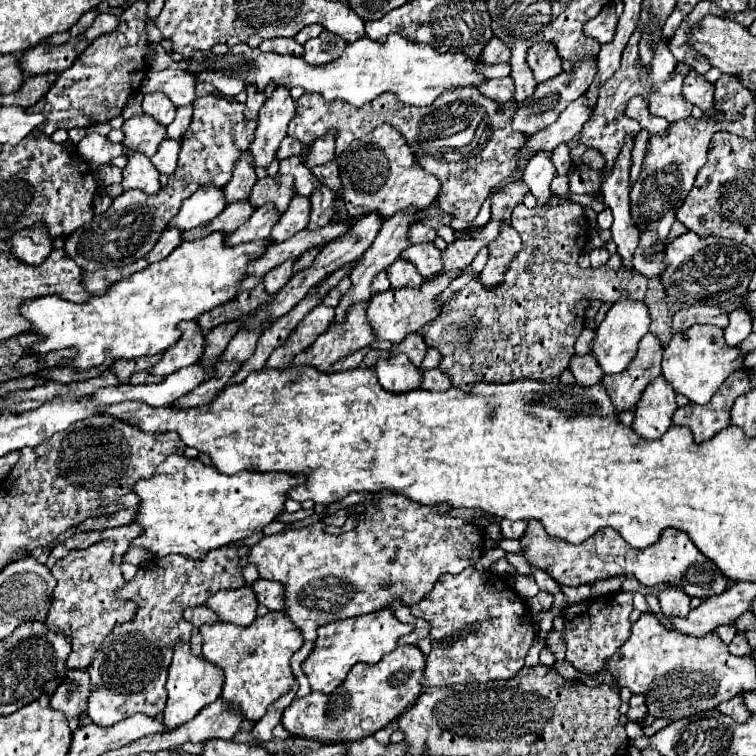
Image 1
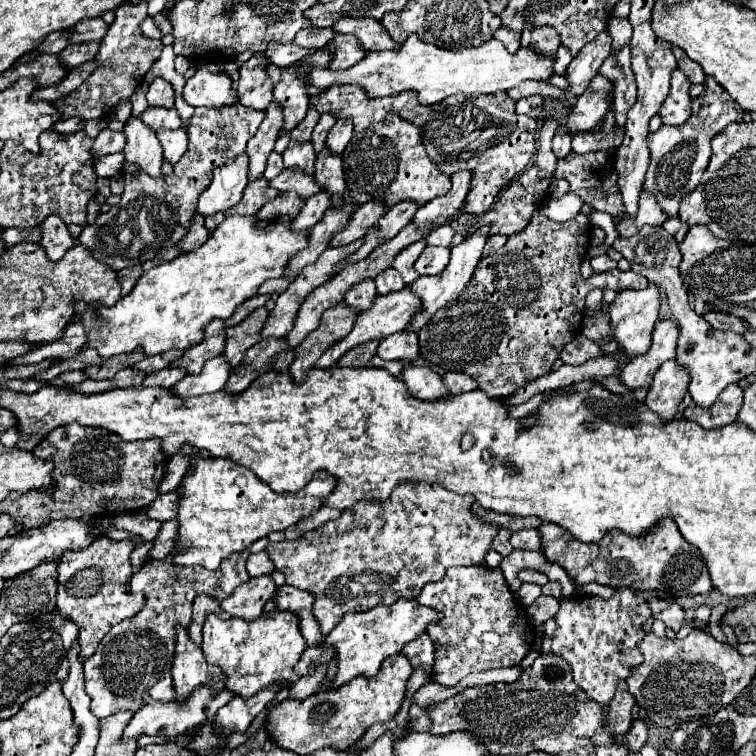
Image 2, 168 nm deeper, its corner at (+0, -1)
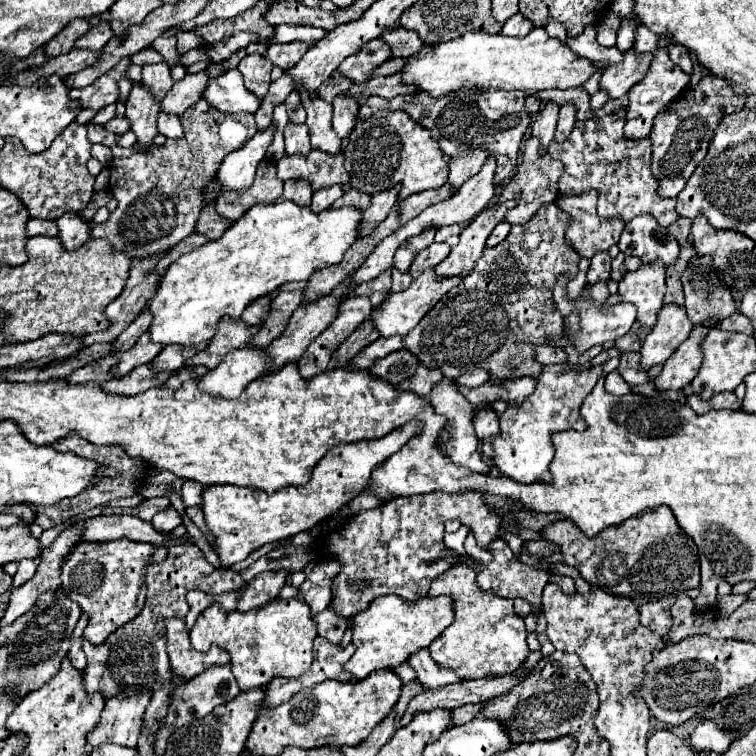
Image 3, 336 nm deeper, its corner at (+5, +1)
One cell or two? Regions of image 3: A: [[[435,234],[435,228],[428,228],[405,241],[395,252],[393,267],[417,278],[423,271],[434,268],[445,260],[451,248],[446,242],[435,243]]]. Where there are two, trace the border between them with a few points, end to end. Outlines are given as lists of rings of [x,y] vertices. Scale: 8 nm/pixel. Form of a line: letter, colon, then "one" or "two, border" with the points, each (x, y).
A: two, border (433, 242), (412, 260), (408, 273)

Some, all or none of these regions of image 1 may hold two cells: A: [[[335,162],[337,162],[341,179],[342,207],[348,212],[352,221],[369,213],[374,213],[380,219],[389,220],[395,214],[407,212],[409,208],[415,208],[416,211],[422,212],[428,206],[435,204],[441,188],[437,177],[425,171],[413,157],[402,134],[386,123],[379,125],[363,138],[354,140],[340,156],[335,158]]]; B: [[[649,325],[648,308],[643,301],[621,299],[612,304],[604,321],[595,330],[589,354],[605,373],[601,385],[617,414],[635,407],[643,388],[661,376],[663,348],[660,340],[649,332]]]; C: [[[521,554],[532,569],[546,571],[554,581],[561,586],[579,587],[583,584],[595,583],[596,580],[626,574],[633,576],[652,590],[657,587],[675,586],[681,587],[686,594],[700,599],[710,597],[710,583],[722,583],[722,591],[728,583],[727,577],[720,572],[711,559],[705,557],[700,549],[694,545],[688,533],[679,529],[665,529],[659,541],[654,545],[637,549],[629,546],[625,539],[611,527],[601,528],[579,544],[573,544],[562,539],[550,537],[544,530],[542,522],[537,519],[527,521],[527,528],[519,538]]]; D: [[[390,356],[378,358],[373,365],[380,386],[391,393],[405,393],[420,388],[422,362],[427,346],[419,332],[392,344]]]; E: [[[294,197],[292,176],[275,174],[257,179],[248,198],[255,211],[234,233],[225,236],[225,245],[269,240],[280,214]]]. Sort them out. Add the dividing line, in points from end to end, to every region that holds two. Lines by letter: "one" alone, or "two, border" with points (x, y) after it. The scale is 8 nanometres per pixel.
A: one
B: two, border (649, 332), (637, 343), (636, 351), (631, 361), (621, 371), (605, 375)
C: one
D: two, border (390, 356), (402, 353), (420, 368)
E: two, border (254, 209), (263, 204), (270, 203), (279, 214)

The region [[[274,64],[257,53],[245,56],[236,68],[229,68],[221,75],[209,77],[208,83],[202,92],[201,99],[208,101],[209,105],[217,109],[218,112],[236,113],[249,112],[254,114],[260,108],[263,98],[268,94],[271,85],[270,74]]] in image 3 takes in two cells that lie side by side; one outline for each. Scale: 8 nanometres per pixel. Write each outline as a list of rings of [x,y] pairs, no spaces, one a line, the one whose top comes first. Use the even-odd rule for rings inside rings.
[[[253,53],[242,58],[236,69],[244,79],[245,88],[255,94],[259,100],[263,100],[272,82],[270,74],[273,66],[274,64],[266,60],[263,55]]]
[[[236,68],[209,77],[201,99],[208,101],[218,112],[229,114],[249,112],[255,115],[261,105],[259,98],[245,88],[244,79]]]

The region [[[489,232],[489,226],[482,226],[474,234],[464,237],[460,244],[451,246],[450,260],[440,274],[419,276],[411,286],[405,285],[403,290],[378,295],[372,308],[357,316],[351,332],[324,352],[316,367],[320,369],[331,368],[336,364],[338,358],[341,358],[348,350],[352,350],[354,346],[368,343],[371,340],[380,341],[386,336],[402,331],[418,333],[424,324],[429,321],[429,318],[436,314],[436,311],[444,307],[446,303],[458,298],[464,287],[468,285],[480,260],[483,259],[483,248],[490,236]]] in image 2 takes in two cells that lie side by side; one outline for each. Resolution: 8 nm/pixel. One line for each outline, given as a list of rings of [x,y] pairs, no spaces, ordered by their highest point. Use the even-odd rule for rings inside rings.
[[[482,226],[480,230],[476,230],[474,234],[464,237],[464,240],[462,240],[460,244],[451,246],[450,260],[440,274],[419,276],[418,279],[411,284],[411,290],[422,300],[423,309],[416,313],[413,322],[410,323],[406,332],[418,333],[424,324],[429,321],[429,318],[436,314],[436,311],[444,307],[446,303],[450,303],[455,298],[458,298],[458,295],[461,294],[464,287],[470,282],[480,260],[483,259],[483,248],[490,236],[489,232],[489,226]]]
[[[405,285],[403,290],[385,295],[378,295],[374,301],[374,305],[370,310],[366,310],[357,316],[357,320],[352,327],[351,332],[338,341],[336,344],[328,348],[316,364],[317,368],[331,368],[336,364],[338,358],[341,358],[348,350],[352,350],[354,346],[365,344],[371,340],[382,340],[386,336],[397,334],[398,332],[406,331],[410,323],[413,322],[414,316],[419,310],[423,309],[423,303],[420,297],[415,294],[409,285]]]

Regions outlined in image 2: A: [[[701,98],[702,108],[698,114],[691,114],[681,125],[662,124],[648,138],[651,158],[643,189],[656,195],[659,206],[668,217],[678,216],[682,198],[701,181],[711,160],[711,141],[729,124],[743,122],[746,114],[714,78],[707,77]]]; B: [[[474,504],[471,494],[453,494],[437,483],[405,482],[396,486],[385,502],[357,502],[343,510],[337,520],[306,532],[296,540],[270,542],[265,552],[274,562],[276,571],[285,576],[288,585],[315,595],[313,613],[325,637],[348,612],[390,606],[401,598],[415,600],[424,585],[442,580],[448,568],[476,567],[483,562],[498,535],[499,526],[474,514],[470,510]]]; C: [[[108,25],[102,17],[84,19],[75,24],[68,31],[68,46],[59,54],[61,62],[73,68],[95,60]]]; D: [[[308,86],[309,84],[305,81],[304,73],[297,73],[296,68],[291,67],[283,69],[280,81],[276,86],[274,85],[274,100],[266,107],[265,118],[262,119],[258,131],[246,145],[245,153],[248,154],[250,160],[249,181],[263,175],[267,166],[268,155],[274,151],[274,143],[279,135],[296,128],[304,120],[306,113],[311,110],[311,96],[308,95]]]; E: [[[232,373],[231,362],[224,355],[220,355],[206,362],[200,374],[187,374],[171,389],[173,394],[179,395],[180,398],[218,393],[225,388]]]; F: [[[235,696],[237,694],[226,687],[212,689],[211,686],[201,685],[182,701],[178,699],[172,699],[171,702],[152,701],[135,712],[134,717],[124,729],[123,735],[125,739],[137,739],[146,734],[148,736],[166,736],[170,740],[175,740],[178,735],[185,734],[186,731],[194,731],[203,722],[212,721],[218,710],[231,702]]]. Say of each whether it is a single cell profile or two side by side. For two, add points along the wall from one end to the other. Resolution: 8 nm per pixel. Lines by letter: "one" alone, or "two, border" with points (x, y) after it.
A: one
B: one
C: two, border (100, 41), (91, 40), (69, 43)
D: two, border (273, 102), (275, 101), (281, 107), (284, 115), (281, 133)
E: one
F: one

